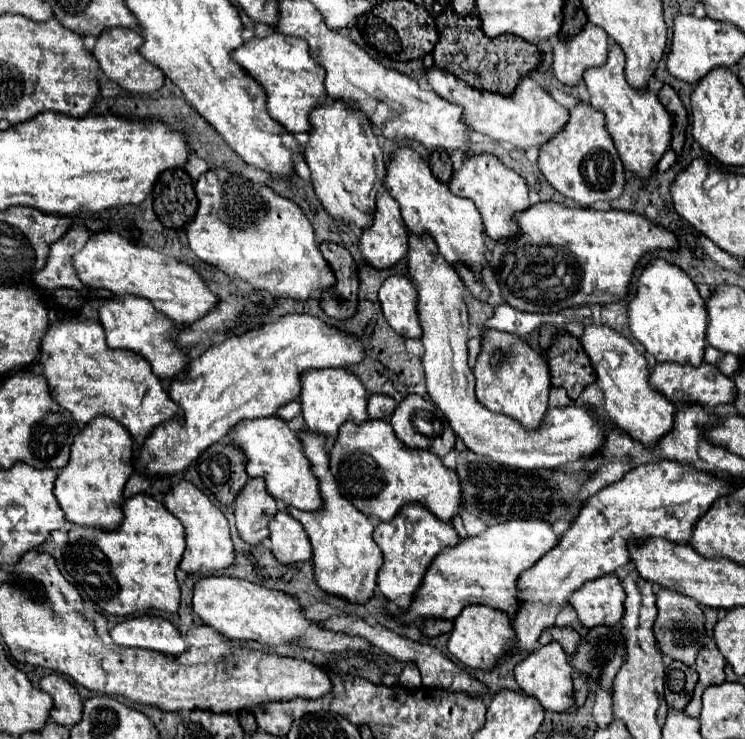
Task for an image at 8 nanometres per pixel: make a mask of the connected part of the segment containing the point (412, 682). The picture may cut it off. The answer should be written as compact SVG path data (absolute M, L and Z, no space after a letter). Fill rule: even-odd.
M408 664L408 666L402 670L402 674L398 676L398 680L400 680L400 686L406 688L406 690L418 690L418 688L422 688L420 672L418 672L418 668L414 668L412 664Z

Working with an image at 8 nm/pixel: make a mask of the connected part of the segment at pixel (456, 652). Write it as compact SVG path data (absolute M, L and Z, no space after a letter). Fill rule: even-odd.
M468 604L464 610L454 618L454 626L448 638L448 650L454 658L458 658L462 664L470 668L492 668L498 660L498 656L506 654L512 648L514 642L514 630L510 624L510 618L490 606L484 604Z

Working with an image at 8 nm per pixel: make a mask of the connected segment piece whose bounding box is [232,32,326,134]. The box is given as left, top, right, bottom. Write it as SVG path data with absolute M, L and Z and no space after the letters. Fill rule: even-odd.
M272 32L264 38L252 38L240 48L232 50L232 60L244 68L244 72L254 78L266 92L268 114L280 122L288 132L308 132L308 114L314 106L326 100L324 92L324 68L316 64L308 54L308 44L302 38Z

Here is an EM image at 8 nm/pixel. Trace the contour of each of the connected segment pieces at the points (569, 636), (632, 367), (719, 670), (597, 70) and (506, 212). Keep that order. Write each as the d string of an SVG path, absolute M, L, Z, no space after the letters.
M550 628L540 636L540 644L548 644L548 642L560 642L566 654L572 654L576 650L576 644L580 642L580 634L574 628Z
M586 324L580 342L590 356L592 368L596 370L596 384L604 392L604 412L612 424L632 434L632 438L646 446L656 444L666 432L672 430L676 408L660 392L648 386L648 364L642 352L638 352L628 338L604 324Z
M702 648L696 656L696 662L694 662L694 668L696 672L700 674L698 678L698 684L694 688L694 694L692 694L692 700L688 702L688 706L684 708L686 712L690 712L690 716L698 716L700 714L700 698L702 698L702 692L704 688L712 686L712 684L722 684L726 680L726 674L724 674L724 658L720 656L718 648Z
M614 44L608 52L608 58L602 66L588 68L584 72L584 82L590 92L590 104L604 112L606 130L614 138L614 146L628 170L638 174L640 178L648 178L656 168L662 154L670 148L670 130L672 118L660 104L658 96L648 88L636 90L626 82L624 76L624 52L618 44Z
M474 154L468 156L462 164L460 170L456 170L448 182L452 194L456 196L464 196L470 198L480 216L482 216L482 224L484 224L484 232L492 238L492 240L502 240L502 238L510 238L516 234L516 224L514 224L514 214L526 210L530 206L528 202L528 186L526 182L510 168L506 168L496 156L492 154Z

